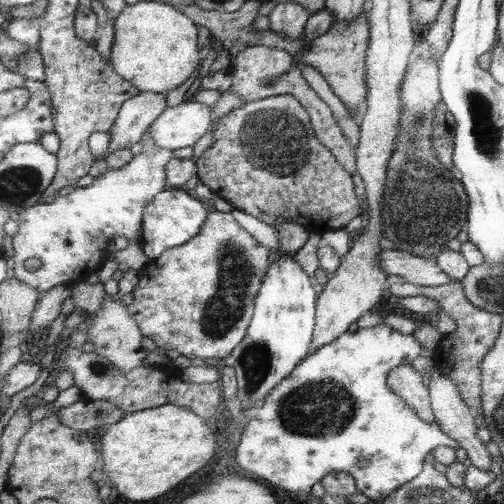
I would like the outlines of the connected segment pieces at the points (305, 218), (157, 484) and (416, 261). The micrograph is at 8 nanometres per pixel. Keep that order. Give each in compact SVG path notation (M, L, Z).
M277 95L242 104L217 120L212 138L212 144L197 159L197 175L235 209L273 226L279 217L285 217L319 235L342 229L353 218L363 214L355 178L340 164L332 150L320 141L309 111L297 97Z
M166 405L155 409L141 410L123 417L119 422L112 423L104 429L104 435L100 439L102 466L105 462L105 474L109 478L108 484L119 490L120 498L129 501L141 502L141 500L153 500L177 484L181 484L185 478L201 470L203 466L211 464L213 456L217 452L217 438L215 438L215 423L201 418L195 411L186 407Z
M383 249L379 258L381 268L390 278L405 277L407 282L427 287L443 286L455 281L433 258L415 256L399 249Z

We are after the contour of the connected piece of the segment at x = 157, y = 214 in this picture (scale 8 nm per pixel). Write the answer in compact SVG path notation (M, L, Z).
M168 188L165 192L157 194L155 200L147 205L144 214L141 248L150 259L159 258L166 250L183 246L201 232L209 216L209 207L204 200L195 196L191 191L179 188Z

